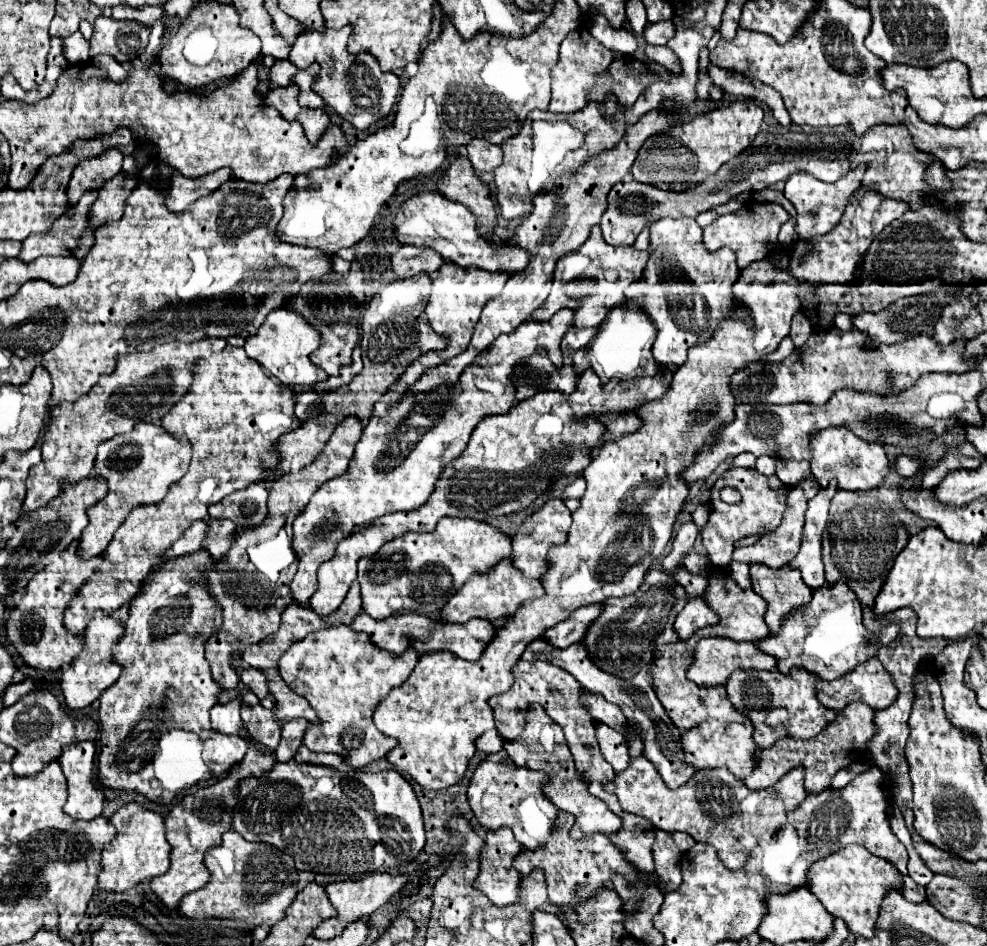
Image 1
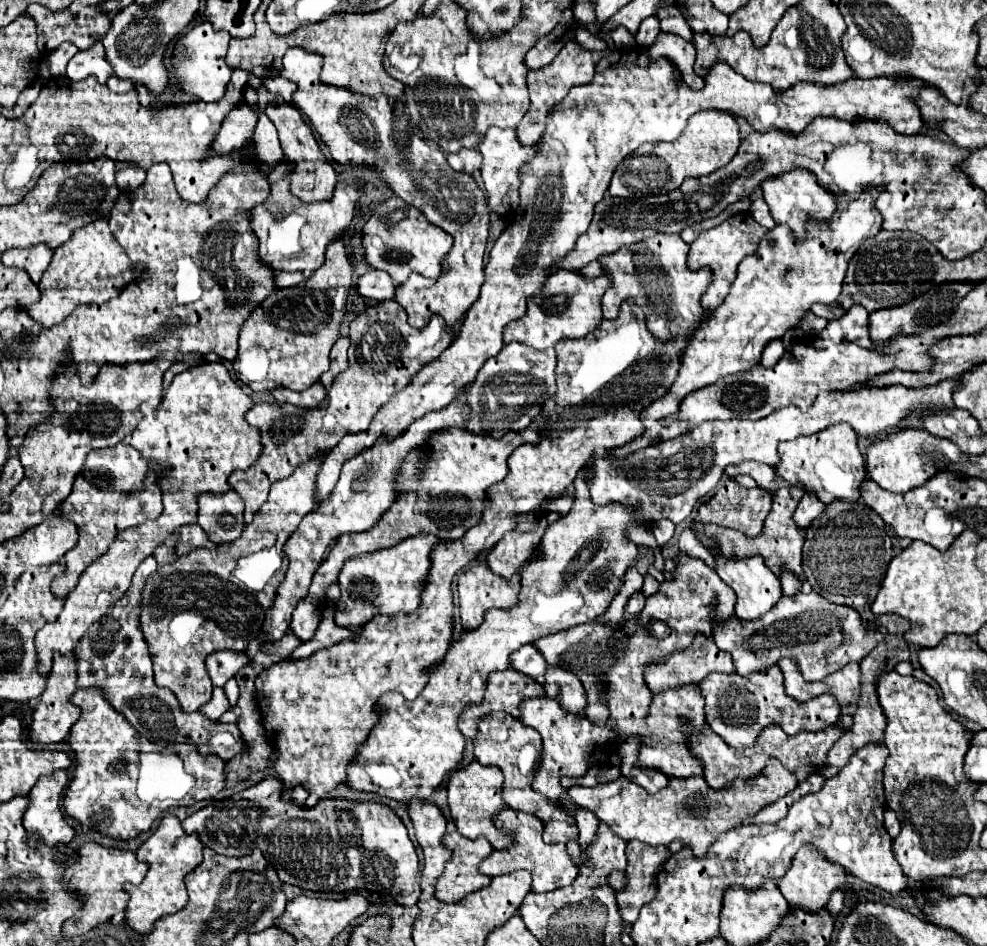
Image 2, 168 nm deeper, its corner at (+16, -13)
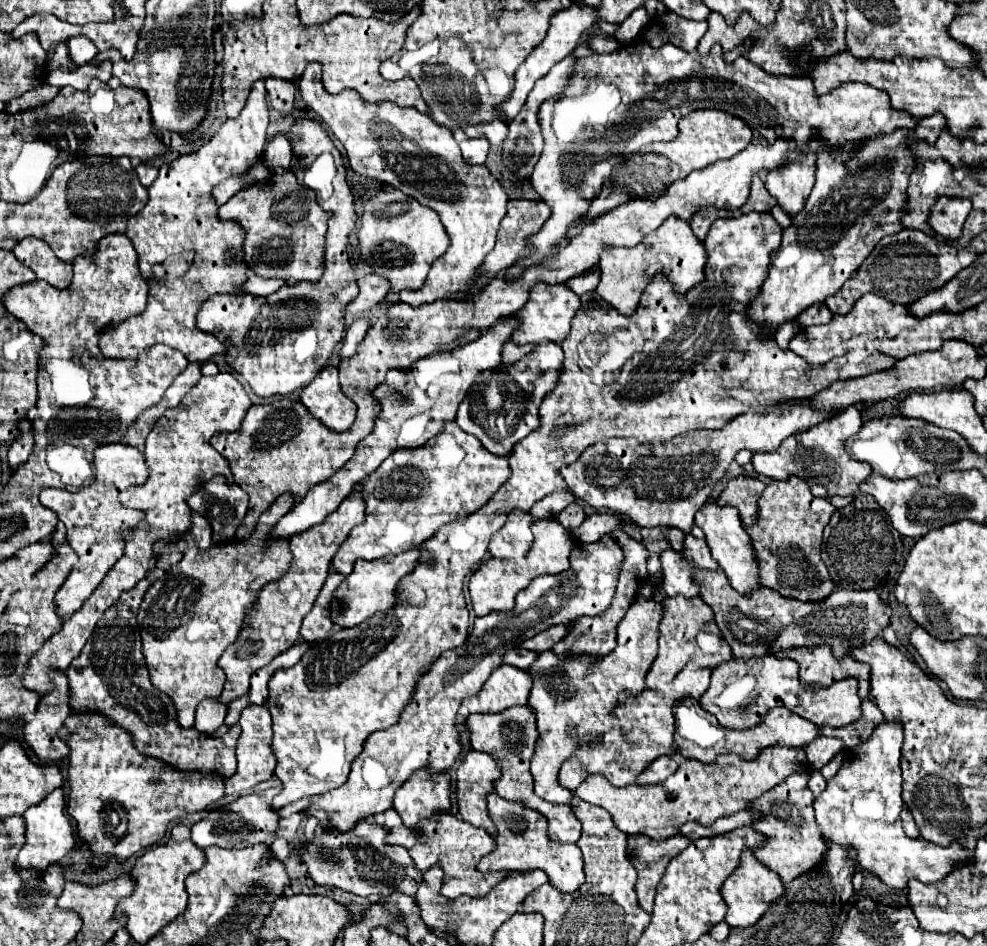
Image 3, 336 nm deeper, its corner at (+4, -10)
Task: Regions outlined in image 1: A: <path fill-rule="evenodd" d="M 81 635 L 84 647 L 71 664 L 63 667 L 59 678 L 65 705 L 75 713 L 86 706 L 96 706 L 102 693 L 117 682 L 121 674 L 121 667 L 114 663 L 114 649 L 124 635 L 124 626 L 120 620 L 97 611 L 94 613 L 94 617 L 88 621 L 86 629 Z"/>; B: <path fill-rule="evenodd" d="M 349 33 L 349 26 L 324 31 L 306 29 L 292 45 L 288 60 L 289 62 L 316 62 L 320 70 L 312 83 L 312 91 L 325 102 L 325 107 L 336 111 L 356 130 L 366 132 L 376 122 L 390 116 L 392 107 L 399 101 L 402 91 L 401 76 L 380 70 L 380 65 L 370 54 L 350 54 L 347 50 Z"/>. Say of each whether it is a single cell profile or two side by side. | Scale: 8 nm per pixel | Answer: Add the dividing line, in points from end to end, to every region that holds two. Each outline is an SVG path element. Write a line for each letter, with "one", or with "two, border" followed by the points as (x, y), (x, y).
A: one
B: one

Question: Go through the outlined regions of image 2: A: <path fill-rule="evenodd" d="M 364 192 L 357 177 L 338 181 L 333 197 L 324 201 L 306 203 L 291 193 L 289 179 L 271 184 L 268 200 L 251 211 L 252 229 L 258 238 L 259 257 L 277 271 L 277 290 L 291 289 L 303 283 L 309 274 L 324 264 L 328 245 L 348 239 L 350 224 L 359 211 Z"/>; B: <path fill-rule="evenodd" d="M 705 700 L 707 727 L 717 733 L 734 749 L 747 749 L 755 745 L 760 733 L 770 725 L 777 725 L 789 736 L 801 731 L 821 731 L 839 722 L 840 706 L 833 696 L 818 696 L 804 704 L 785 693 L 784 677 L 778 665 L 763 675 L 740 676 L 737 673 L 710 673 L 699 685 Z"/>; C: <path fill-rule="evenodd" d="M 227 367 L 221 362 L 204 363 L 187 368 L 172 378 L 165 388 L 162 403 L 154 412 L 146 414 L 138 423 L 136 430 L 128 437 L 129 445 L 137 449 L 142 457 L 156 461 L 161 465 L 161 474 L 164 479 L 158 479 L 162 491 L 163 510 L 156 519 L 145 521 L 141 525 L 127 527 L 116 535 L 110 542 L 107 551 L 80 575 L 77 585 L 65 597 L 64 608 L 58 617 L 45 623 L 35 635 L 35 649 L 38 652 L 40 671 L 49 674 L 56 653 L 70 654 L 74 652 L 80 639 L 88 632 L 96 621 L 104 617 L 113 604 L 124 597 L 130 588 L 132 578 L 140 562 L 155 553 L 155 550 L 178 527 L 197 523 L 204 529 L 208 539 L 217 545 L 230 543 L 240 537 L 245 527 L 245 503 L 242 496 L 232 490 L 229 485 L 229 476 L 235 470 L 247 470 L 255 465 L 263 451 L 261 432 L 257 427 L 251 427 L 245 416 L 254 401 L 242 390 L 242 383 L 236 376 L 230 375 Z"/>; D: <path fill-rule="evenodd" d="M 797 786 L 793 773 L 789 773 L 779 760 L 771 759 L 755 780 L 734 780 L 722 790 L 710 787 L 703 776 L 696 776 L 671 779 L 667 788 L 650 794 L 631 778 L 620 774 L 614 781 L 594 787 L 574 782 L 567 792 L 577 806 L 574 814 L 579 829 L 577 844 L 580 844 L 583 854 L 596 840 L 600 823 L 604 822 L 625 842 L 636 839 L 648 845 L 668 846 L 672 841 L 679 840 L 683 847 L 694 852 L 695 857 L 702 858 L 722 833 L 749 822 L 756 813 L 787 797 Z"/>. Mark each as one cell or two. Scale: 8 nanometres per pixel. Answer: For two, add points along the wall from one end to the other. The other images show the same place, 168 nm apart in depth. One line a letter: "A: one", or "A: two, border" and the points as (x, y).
A: two, border (277, 272), (302, 271), (307, 275)
B: one
C: two, border (231, 490), (222, 494), (206, 492), (202, 495), (197, 500), (197, 521)
D: two, border (577, 806), (588, 808), (601, 821)

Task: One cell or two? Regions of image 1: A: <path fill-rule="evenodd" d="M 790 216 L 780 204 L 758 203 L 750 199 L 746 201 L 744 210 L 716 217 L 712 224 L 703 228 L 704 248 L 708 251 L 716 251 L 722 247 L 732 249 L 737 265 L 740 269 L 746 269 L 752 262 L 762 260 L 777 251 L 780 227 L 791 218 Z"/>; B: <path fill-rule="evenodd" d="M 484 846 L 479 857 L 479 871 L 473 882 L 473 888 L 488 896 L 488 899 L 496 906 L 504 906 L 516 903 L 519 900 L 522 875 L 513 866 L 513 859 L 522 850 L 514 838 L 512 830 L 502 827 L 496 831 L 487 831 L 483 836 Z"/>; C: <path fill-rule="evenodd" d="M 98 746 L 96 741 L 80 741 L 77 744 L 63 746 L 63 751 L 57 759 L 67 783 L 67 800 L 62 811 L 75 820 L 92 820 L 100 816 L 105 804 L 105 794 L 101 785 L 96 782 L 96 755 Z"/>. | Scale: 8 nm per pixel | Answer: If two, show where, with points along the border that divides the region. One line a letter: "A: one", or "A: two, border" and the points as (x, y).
A: one
B: one
C: one

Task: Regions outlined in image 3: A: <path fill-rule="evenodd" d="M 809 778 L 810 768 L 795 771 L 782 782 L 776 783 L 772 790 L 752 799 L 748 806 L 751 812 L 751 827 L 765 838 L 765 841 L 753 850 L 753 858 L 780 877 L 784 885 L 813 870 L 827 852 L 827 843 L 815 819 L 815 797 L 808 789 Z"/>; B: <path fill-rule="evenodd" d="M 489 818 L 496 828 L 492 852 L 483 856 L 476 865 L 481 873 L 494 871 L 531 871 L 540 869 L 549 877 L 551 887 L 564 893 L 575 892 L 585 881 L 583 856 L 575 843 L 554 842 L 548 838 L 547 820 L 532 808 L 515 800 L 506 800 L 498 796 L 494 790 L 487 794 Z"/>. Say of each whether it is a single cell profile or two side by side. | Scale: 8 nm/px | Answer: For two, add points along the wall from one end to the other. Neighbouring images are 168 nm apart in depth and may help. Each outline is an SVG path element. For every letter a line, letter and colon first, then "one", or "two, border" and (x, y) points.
A: one
B: one

